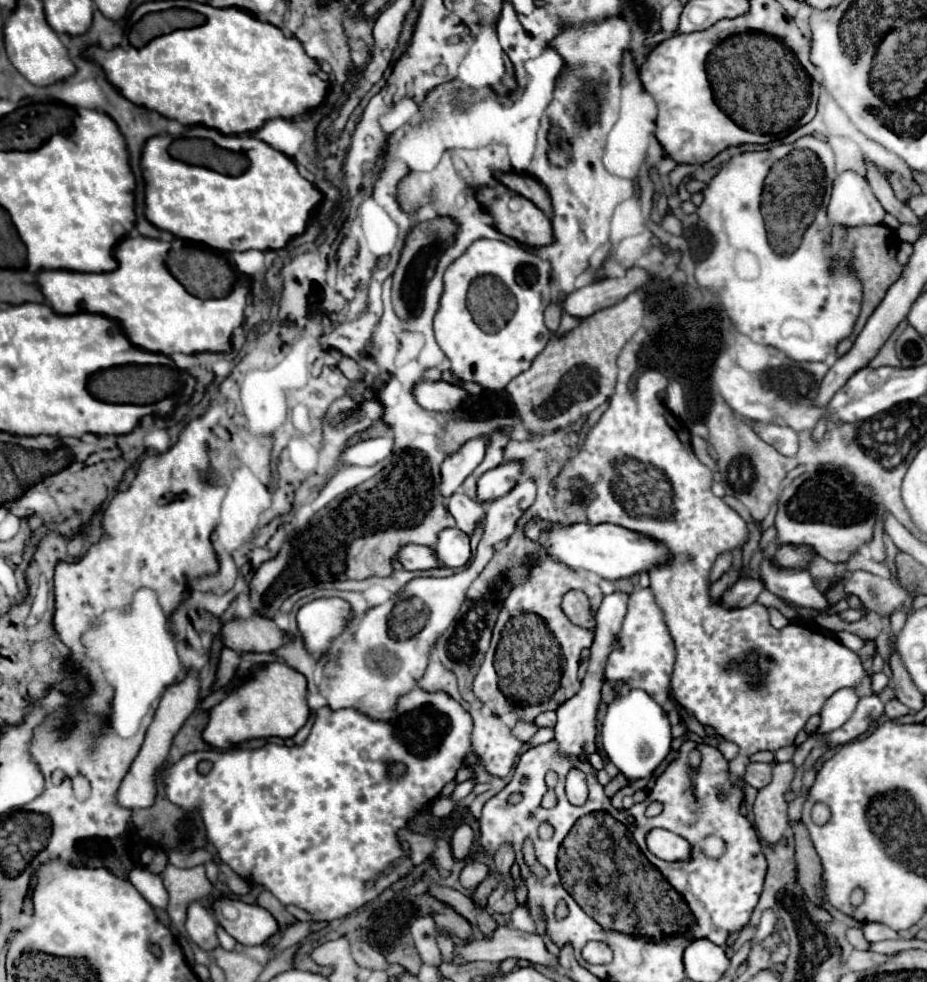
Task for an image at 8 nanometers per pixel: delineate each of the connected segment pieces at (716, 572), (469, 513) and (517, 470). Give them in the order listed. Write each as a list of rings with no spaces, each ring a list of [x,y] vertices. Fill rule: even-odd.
[[[723,553],[723,555],[719,555],[717,561],[713,563],[711,571],[709,571],[709,581],[711,581],[711,583],[717,581],[717,579],[729,569],[729,565],[731,565],[731,553]]]
[[[457,491],[457,493],[451,495],[447,509],[449,509],[449,513],[455,517],[457,527],[459,527],[461,531],[465,531],[467,535],[473,535],[475,527],[485,521],[483,505],[477,503],[477,501],[473,501],[473,499],[469,499],[469,497],[463,495],[461,491]]]
[[[509,461],[503,463],[491,471],[487,471],[479,483],[477,483],[477,493],[481,501],[493,501],[503,495],[507,495],[519,481],[521,477],[521,461]]]

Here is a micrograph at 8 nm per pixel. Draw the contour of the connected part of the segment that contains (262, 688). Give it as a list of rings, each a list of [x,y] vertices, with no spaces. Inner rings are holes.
[[[267,663],[255,667],[253,677],[233,689],[225,701],[209,711],[209,725],[203,731],[203,739],[217,749],[231,749],[249,739],[267,737],[293,737],[309,719],[311,709],[307,705],[307,679],[299,671],[285,663]]]

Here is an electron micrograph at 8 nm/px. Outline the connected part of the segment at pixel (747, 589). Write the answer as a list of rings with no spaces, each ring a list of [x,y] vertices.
[[[739,579],[735,585],[731,585],[723,597],[721,597],[721,605],[723,607],[747,607],[751,605],[757,595],[763,591],[763,583],[761,581],[747,581],[747,579]]]

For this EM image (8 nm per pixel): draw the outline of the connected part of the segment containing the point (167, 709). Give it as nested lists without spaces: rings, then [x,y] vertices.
[[[189,671],[189,675],[183,681],[173,683],[171,687],[167,687],[167,691],[165,691],[165,695],[159,703],[159,709],[153,717],[153,723],[147,729],[145,743],[143,743],[137,759],[133,761],[129,773],[125,775],[125,779],[119,787],[117,799],[123,807],[145,809],[145,807],[151,807],[155,803],[155,797],[157,797],[157,779],[155,777],[157,777],[157,773],[161,771],[161,767],[165,765],[165,761],[169,757],[173,737],[177,735],[177,731],[181,729],[185,719],[195,711],[197,701],[199,701],[199,675],[195,671]]]

